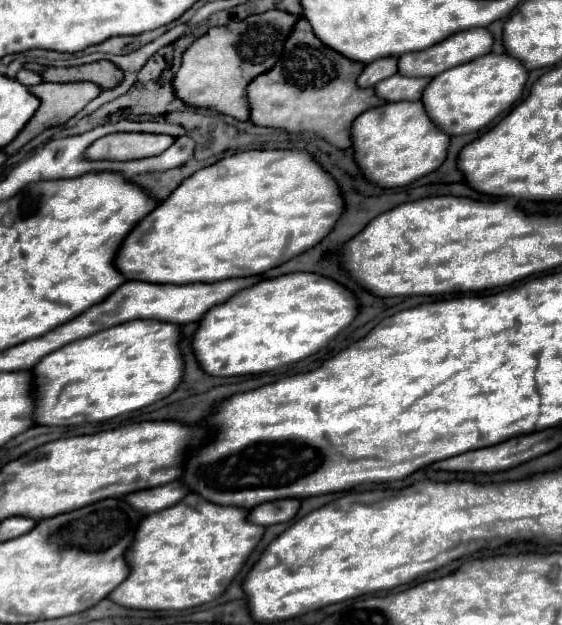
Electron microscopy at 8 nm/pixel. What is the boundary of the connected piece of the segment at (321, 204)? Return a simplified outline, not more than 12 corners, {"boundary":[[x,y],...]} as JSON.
{"boundary":[[298,150],[188,176],[122,240],[126,280],[220,282],[344,210]]}

